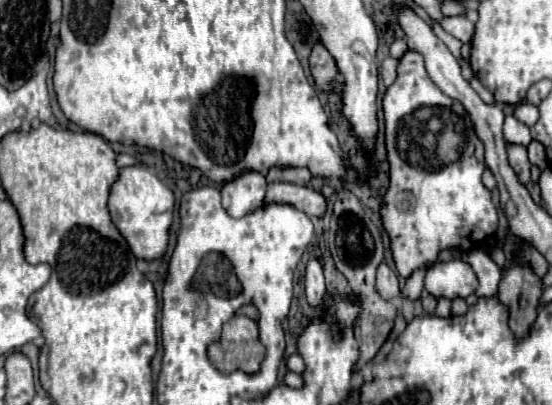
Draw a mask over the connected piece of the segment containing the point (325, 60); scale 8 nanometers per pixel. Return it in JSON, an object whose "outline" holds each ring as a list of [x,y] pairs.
{"outline":[[[317,44],[313,48],[309,64],[311,64],[311,74],[315,78],[315,84],[327,92],[331,88],[335,74],[337,74],[337,66],[335,66],[331,54],[325,50],[323,44]]]}

